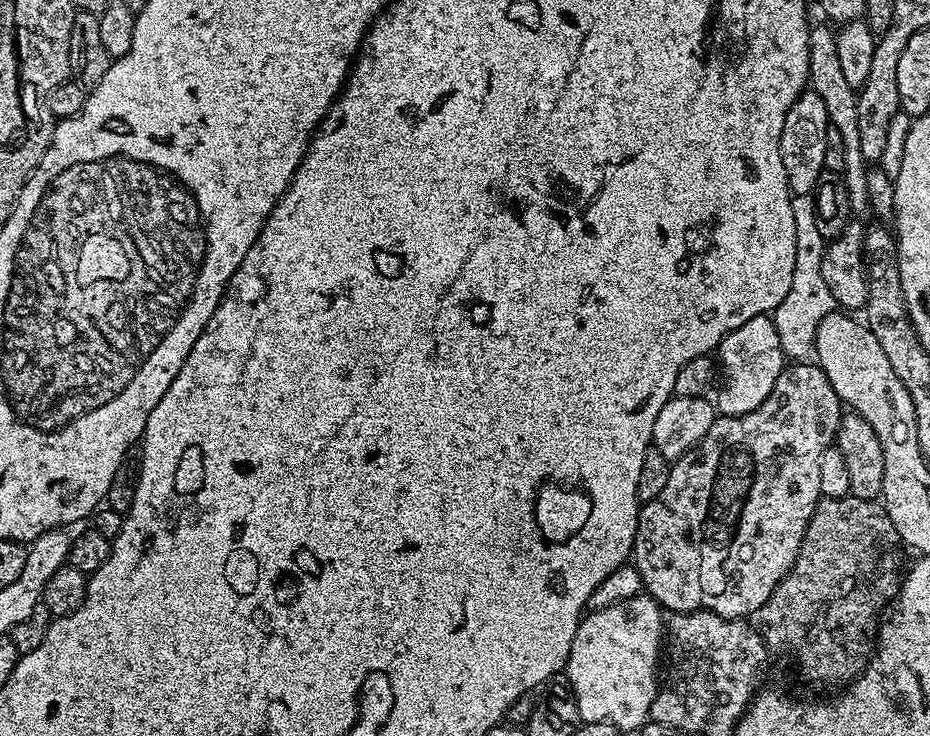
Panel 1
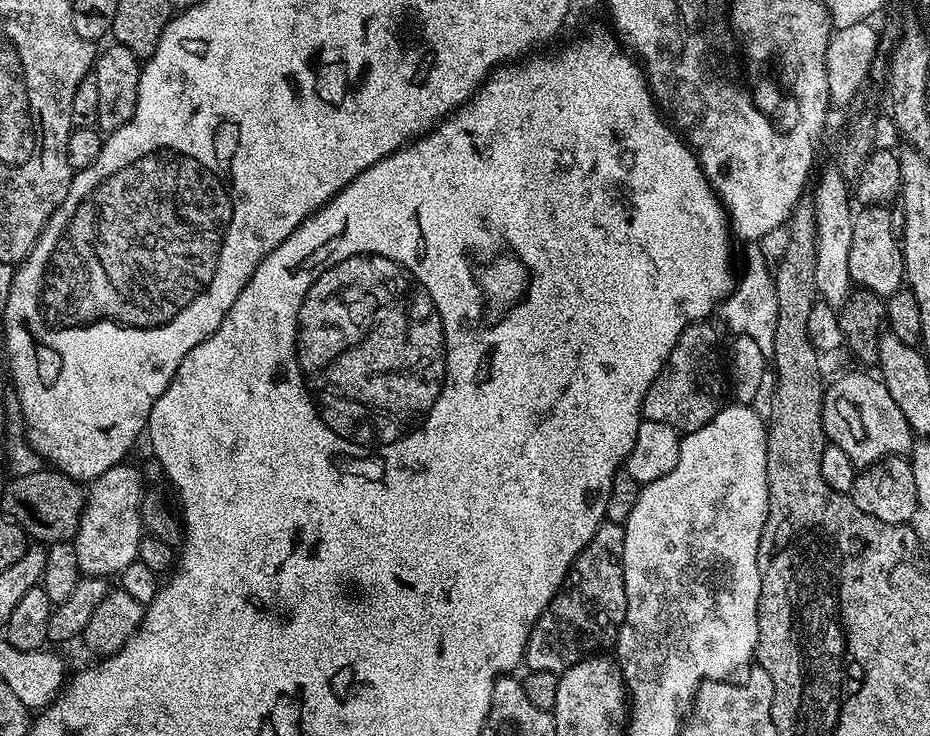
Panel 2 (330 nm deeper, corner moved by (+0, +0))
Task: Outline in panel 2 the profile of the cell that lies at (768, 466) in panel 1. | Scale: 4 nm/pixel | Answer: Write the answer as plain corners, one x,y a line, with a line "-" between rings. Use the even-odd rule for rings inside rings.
848,372
824,390
825,437
837,444
858,466
877,464
885,456
904,456
914,447
914,433
883,381
864,372

